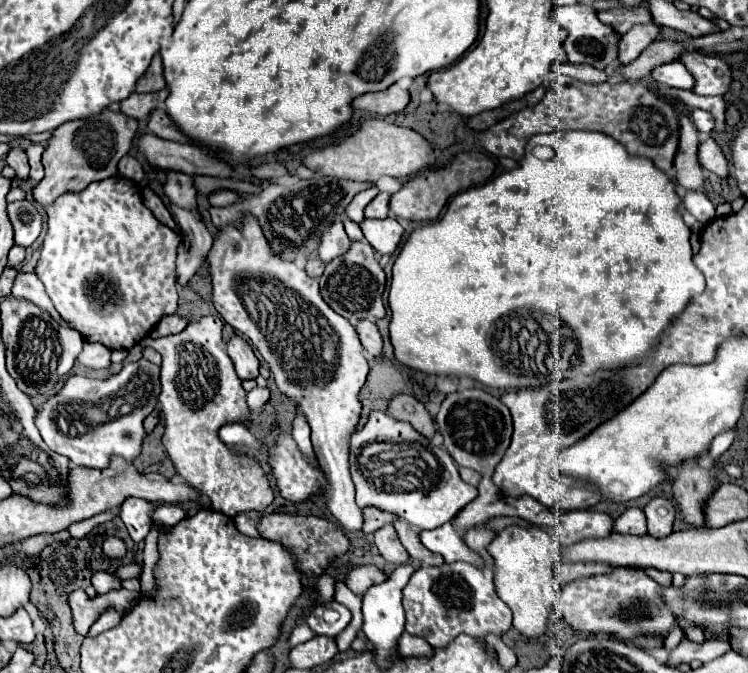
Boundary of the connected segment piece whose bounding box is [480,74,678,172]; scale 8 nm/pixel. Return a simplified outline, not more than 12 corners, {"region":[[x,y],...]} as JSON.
{"region":[[562,74],[544,98],[480,136],[522,160],[554,128],[608,134],[664,172],[678,114],[638,82]]}

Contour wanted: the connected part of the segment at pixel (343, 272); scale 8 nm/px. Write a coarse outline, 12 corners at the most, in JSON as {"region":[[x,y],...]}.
{"region":[[366,240],[334,258],[320,292],[352,324],[386,316],[386,274]]}

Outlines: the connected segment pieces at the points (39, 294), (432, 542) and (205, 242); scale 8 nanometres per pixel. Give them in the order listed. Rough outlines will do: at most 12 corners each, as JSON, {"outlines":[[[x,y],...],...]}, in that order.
{"outlines":[[[18,272],[12,296],[44,308],[60,326],[72,328],[44,292],[36,274]],[[450,524],[418,530],[424,548],[442,554],[448,564],[480,558],[464,544],[464,532]],[[172,206],[188,242],[178,256],[178,284],[188,286],[206,264],[212,236],[200,216]]]}

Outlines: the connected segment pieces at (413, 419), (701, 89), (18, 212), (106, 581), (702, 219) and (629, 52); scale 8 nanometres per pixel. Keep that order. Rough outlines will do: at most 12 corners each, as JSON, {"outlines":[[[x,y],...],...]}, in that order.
{"outlines":[[[398,394],[388,402],[388,416],[406,420],[426,438],[434,420],[414,396]],[[688,50],[680,62],[694,76],[692,92],[724,96],[730,68],[724,60]],[[34,200],[8,204],[14,244],[32,246],[42,230]],[[96,572],[92,586],[98,594],[120,588],[120,580],[110,572]],[[700,190],[682,198],[686,210],[700,222],[716,218],[716,208]],[[654,22],[636,26],[620,38],[618,62],[630,64],[656,38]]]}

